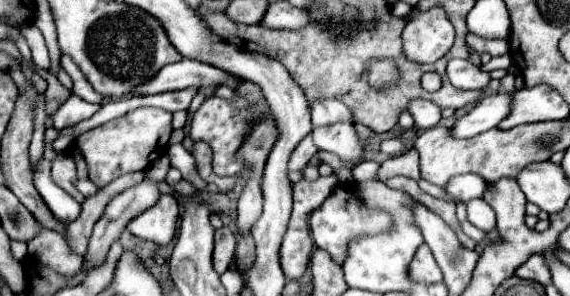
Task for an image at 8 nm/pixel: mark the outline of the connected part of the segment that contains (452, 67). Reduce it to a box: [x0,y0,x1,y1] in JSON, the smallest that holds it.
[448,60,490,90]

